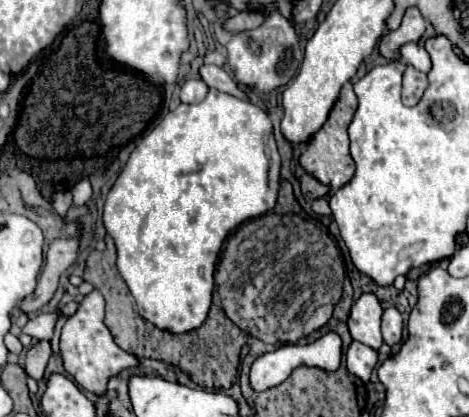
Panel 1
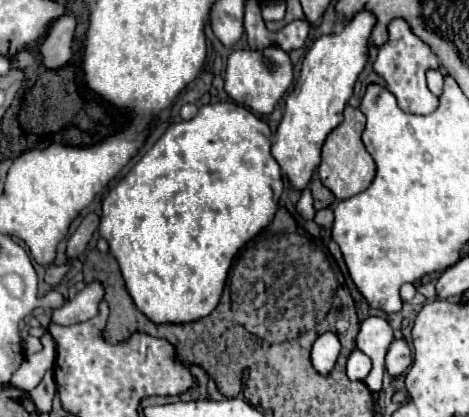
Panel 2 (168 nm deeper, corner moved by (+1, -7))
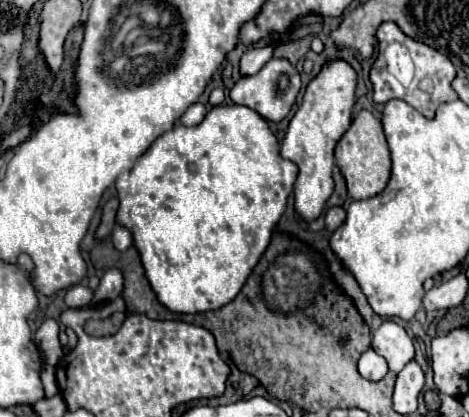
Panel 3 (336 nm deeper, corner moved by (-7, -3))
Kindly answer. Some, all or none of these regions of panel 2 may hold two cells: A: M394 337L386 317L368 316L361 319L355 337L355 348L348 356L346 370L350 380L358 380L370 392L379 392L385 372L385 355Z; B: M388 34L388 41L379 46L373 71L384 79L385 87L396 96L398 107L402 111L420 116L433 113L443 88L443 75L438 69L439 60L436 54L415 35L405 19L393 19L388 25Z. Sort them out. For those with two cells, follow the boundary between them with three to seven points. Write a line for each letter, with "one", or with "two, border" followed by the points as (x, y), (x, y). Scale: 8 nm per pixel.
A: two, border (356, 348), (361, 350), (371, 360), (371, 369), (363, 381)
B: two, border (437, 68), (429, 68), (424, 73), (426, 86), (437, 96)

